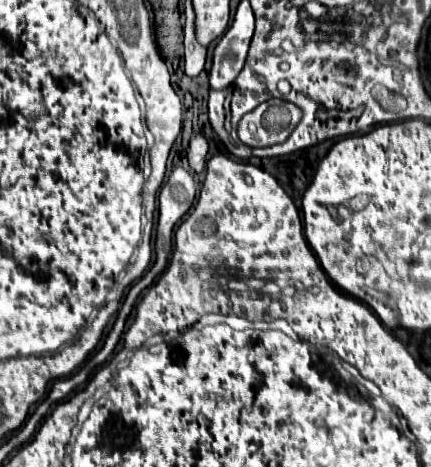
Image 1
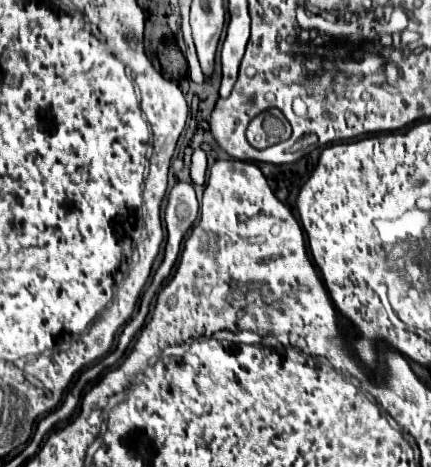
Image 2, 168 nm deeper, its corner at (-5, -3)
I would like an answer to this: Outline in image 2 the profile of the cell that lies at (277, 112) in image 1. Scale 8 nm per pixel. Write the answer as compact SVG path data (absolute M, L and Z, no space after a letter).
M258 115L250 121L248 125L248 131L246 131L246 139L248 143L254 147L254 149L266 149L278 141L282 141L282 137L270 137L264 127L262 127L262 121L264 121L264 115Z

